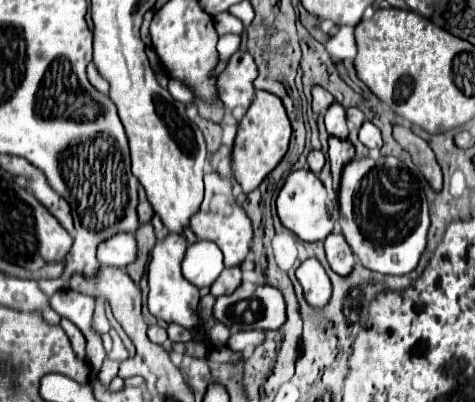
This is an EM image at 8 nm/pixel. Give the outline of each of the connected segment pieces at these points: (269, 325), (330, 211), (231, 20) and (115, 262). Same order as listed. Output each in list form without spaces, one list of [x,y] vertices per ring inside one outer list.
[[[243,281],[235,293],[219,297],[213,307],[213,315],[217,321],[233,327],[233,331],[243,331],[243,329],[275,331],[287,321],[283,293],[277,287],[257,285],[257,283],[249,283],[249,281]]]
[[[307,167],[299,169],[299,171],[293,171],[285,179],[285,185],[281,187],[279,197],[277,197],[277,215],[279,215],[281,223],[289,231],[293,231],[299,239],[303,239],[303,241],[323,241],[333,231],[333,225],[335,225],[335,219],[337,219],[335,213],[337,211],[335,211],[333,197],[329,197],[321,179],[315,173],[311,173]]]
[[[219,13],[215,17],[215,31],[217,35],[227,35],[227,33],[233,33],[233,35],[239,35],[243,33],[243,25],[237,17],[233,17],[231,13]]]
[[[119,233],[97,247],[97,259],[107,267],[125,269],[135,261],[137,243],[131,233]]]

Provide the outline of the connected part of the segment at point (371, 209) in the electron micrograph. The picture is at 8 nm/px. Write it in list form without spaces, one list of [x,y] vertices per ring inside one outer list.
[[[371,157],[353,159],[343,167],[341,189],[337,197],[339,197],[339,225],[343,237],[347,239],[353,255],[367,269],[383,275],[407,275],[417,267],[419,257],[423,255],[427,245],[429,207],[419,179],[413,177],[411,171],[401,161],[397,161],[395,157],[381,157],[377,161],[373,161]]]

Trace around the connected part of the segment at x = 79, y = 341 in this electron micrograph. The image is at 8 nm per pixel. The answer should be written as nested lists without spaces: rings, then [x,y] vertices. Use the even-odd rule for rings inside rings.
[[[61,319],[61,327],[67,333],[67,337],[69,337],[75,353],[79,357],[85,357],[85,337],[83,337],[83,333],[73,323],[69,323],[69,319]]]

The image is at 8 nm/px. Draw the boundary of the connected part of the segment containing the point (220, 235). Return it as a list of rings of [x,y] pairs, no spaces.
[[[217,171],[205,175],[205,199],[197,215],[191,217],[191,229],[199,239],[209,239],[217,243],[217,247],[225,255],[225,267],[241,265],[249,253],[249,243],[253,239],[253,225],[249,215],[241,205],[237,205],[233,197],[233,185],[229,179],[221,177]]]

